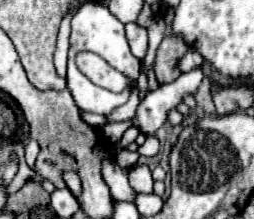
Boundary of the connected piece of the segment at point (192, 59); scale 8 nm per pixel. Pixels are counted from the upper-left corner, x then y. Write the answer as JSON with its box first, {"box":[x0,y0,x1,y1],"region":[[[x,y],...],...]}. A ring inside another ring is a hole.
{"box":[179,50,203,72],"region":[[[189,50],[187,56],[179,62],[179,68],[181,68],[181,72],[189,72],[189,70],[193,70],[193,68],[199,68],[201,64],[203,64],[203,58],[201,58],[197,52]]]}

